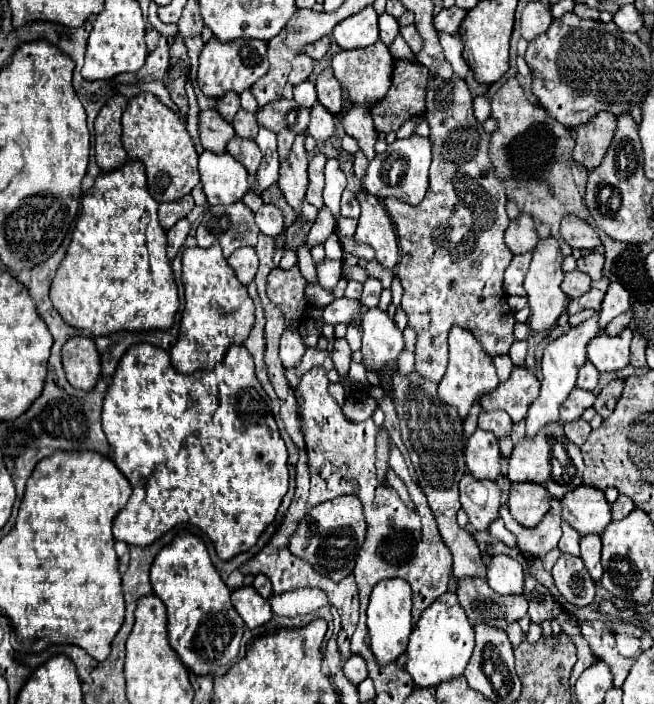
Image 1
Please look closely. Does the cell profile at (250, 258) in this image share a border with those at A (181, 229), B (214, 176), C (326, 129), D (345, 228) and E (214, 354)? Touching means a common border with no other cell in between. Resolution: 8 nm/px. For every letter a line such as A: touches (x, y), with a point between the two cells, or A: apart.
A: apart
B: apart
C: apart
D: apart
E: touches (235, 273)

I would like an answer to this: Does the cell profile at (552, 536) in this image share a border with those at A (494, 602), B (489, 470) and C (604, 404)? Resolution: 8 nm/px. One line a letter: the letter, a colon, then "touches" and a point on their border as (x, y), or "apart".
A: apart
B: apart
C: apart

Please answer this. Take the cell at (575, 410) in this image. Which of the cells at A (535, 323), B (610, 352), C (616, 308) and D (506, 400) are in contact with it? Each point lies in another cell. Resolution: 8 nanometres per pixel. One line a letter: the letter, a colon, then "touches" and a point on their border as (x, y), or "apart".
A: apart
B: apart
C: apart
D: apart

